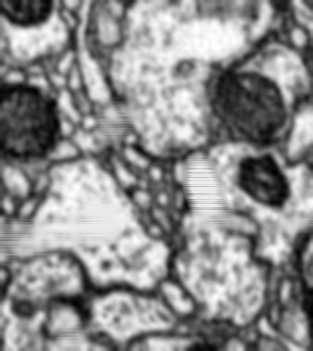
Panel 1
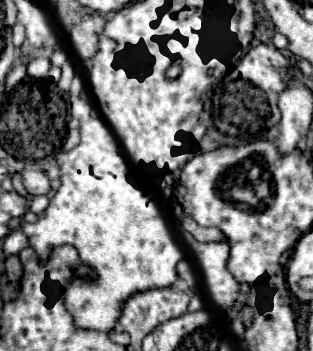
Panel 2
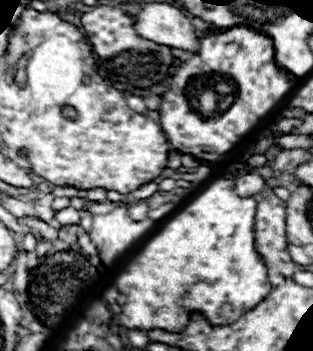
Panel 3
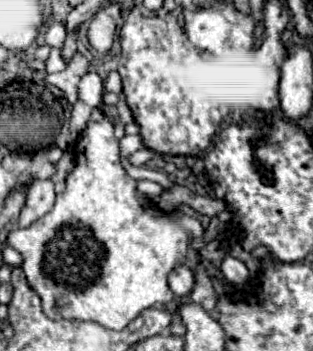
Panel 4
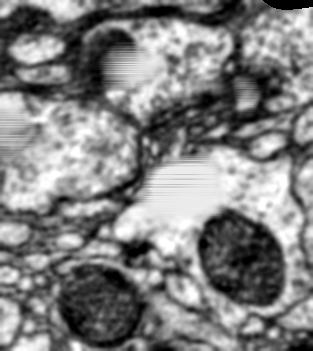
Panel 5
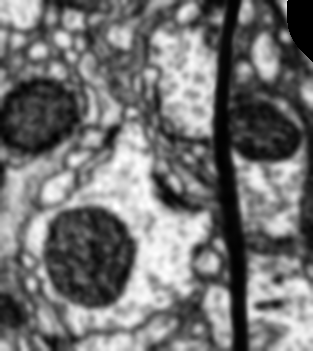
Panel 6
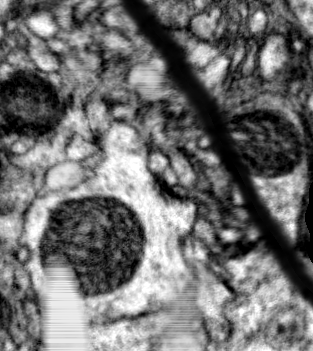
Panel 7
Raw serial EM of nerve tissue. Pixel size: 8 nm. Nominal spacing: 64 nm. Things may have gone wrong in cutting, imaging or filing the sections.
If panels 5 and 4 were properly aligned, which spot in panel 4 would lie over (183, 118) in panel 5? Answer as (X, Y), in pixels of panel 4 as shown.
(220, 207)

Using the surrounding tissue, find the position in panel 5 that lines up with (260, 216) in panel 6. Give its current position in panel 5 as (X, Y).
(198, 58)

